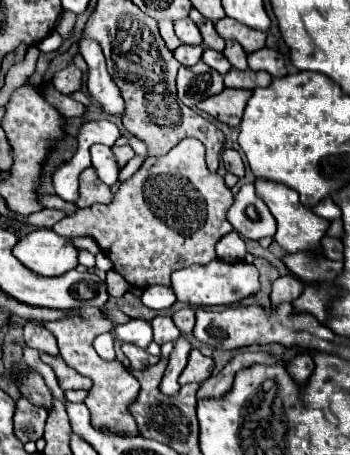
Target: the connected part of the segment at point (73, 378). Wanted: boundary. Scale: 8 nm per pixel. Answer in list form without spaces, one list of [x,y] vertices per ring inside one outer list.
[[[40,354],[40,360],[46,362],[48,366],[54,368],[56,376],[58,376],[58,384],[62,390],[90,390],[92,388],[92,380],[80,376],[76,370],[68,368],[68,364],[64,364],[64,360],[60,356],[48,356],[48,354]]]

